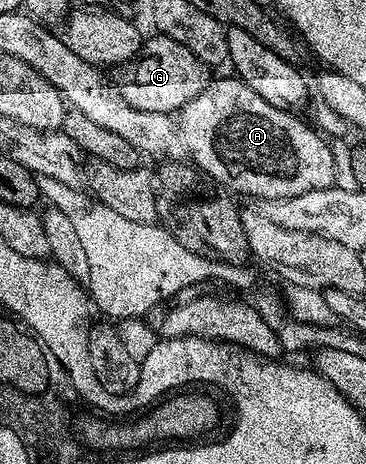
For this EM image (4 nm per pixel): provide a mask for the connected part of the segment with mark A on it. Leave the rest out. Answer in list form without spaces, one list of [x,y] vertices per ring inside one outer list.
[[[238,76],[223,77],[219,82],[214,82],[206,92],[193,99],[186,107],[179,110],[177,114],[177,124],[179,131],[183,135],[183,143],[189,153],[193,153],[194,159],[199,163],[198,168],[208,173],[215,181],[220,181],[227,190],[232,194],[244,193],[247,197],[264,197],[267,203],[280,201],[281,199],[289,199],[293,195],[305,195],[305,191],[313,191],[314,189],[330,189],[336,184],[335,181],[335,153],[330,149],[328,138],[324,136],[318,128],[305,125],[303,122],[295,118],[294,112],[278,109],[269,103],[265,103],[265,99],[261,99],[261,95],[257,95],[257,91],[253,91],[253,87],[249,87],[244,81],[239,80]]]

